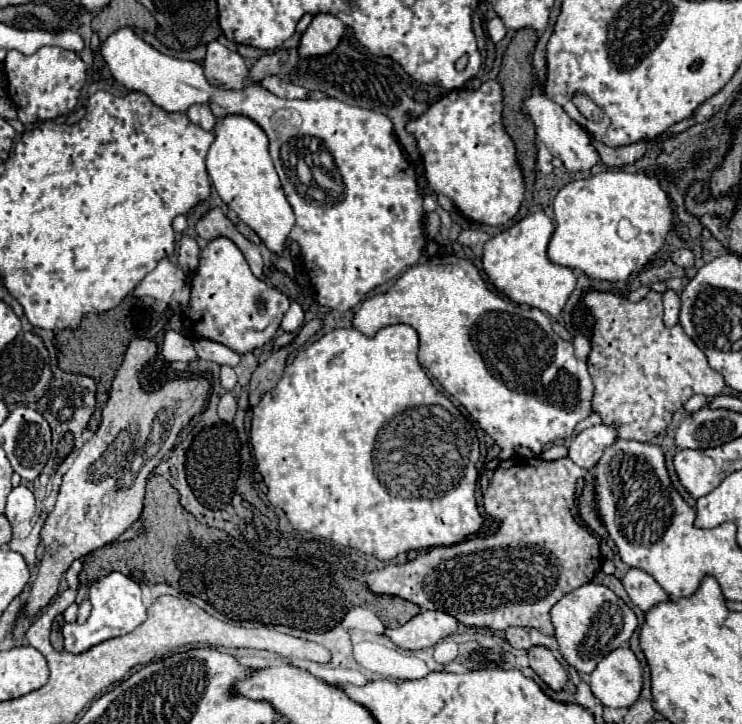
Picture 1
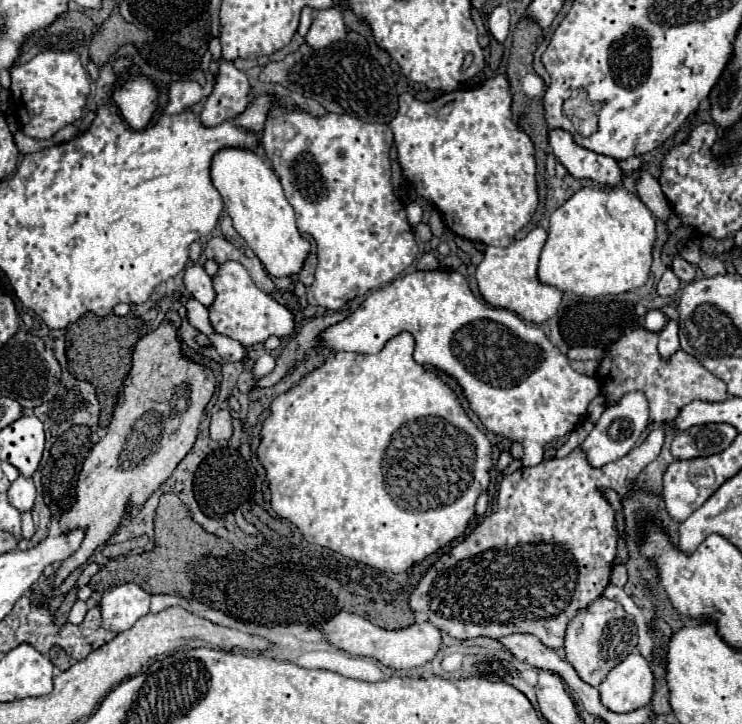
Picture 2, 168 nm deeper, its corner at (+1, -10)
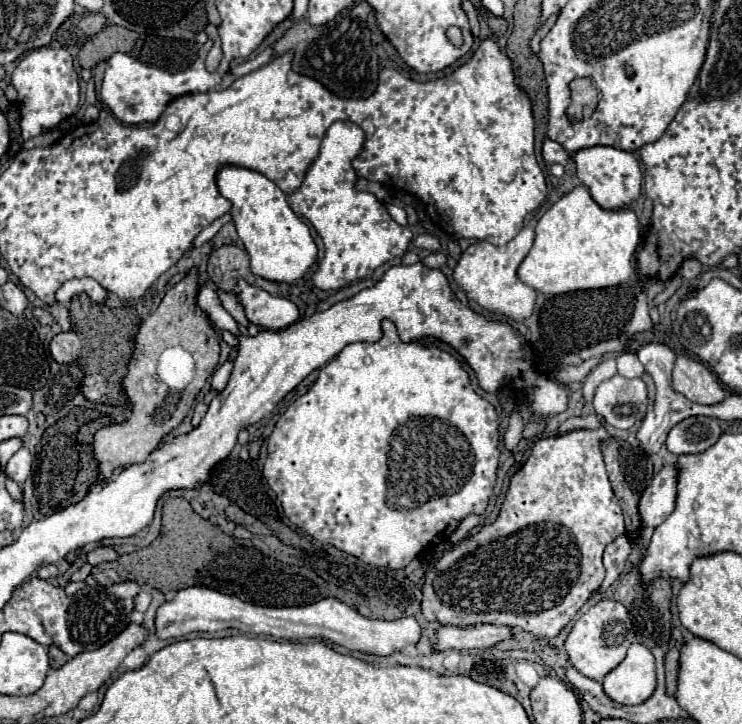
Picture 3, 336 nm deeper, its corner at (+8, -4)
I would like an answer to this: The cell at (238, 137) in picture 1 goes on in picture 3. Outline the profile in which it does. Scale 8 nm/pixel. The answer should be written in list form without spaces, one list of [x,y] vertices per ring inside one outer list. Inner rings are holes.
[[[224,166],[218,172],[218,188],[220,194],[232,202],[234,224],[250,256],[250,270],[254,276],[278,284],[294,284],[316,264],[318,248],[310,228],[294,214],[284,192],[272,180],[248,168]]]

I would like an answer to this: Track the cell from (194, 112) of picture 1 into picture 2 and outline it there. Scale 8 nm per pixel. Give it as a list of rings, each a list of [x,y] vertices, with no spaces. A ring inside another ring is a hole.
[[[221,60],[219,72],[213,80],[213,90],[199,114],[201,124],[207,128],[219,126],[229,118],[243,114],[243,110],[247,110],[247,106],[251,106],[253,100],[255,94],[245,72],[237,70],[233,62]]]

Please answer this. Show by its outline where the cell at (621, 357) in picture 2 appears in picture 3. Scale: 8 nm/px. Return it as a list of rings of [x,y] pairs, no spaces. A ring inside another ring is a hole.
[[[688,356],[676,358],[672,382],[678,392],[682,392],[688,400],[696,404],[712,406],[726,398],[724,388],[718,384],[712,372],[702,362],[696,362]]]

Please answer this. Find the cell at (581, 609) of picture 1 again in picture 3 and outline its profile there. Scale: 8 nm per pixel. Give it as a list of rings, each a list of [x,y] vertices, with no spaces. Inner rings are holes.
[[[604,598],[598,604],[594,604],[584,616],[580,616],[580,620],[574,624],[572,632],[566,638],[566,652],[572,666],[580,674],[600,682],[608,672],[612,672],[624,660],[626,650],[632,642],[634,642],[634,632],[632,632],[632,622],[628,620],[628,610],[620,602]]]

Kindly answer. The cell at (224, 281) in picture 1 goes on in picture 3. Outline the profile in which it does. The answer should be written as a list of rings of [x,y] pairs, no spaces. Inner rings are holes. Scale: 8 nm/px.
[[[238,278],[234,294],[242,302],[246,318],[258,328],[282,330],[292,326],[300,318],[298,306],[294,302],[280,296],[272,296],[262,288],[250,286],[242,278]]]

